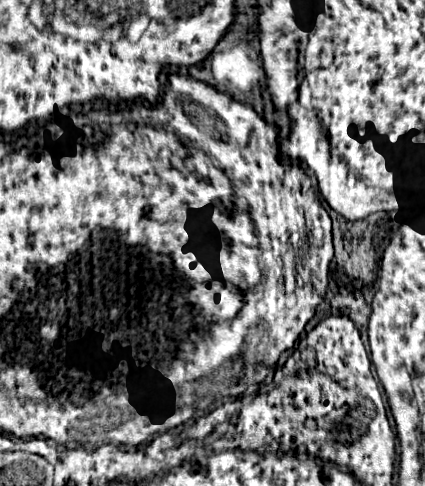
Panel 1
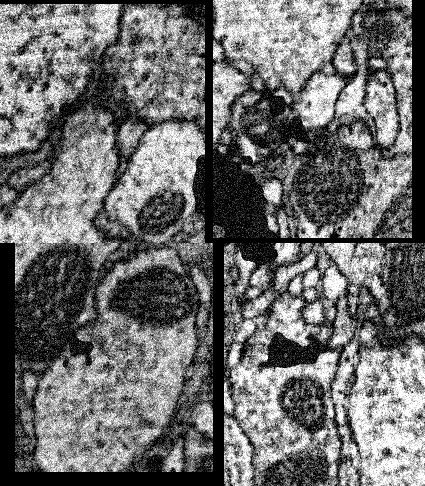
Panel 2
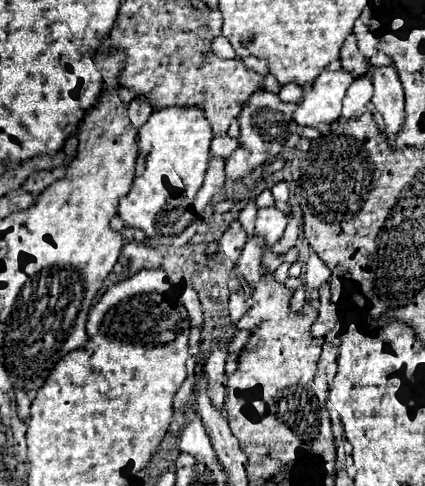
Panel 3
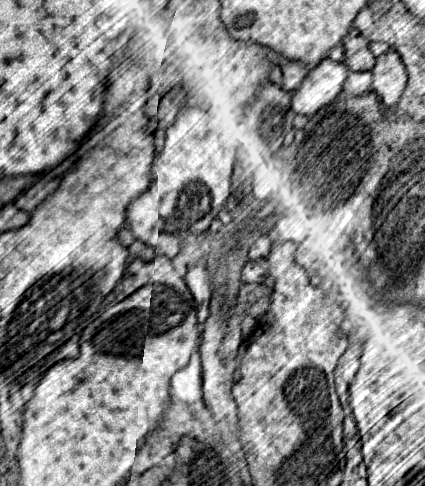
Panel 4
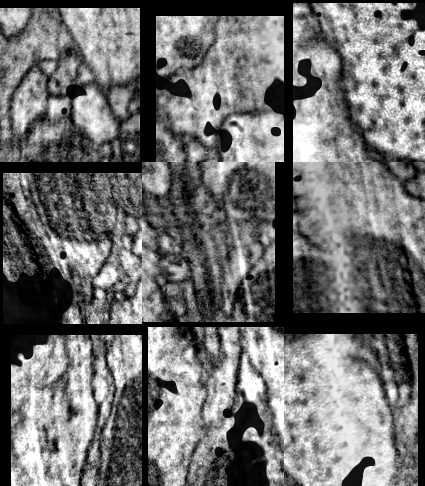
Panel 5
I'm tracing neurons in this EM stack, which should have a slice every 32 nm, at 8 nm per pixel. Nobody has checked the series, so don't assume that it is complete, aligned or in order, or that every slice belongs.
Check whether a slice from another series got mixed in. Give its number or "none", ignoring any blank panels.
1

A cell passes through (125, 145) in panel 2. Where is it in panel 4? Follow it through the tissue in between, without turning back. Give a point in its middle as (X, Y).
(170, 105)

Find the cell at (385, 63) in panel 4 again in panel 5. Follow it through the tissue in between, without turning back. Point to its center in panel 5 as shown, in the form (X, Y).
(29, 97)

